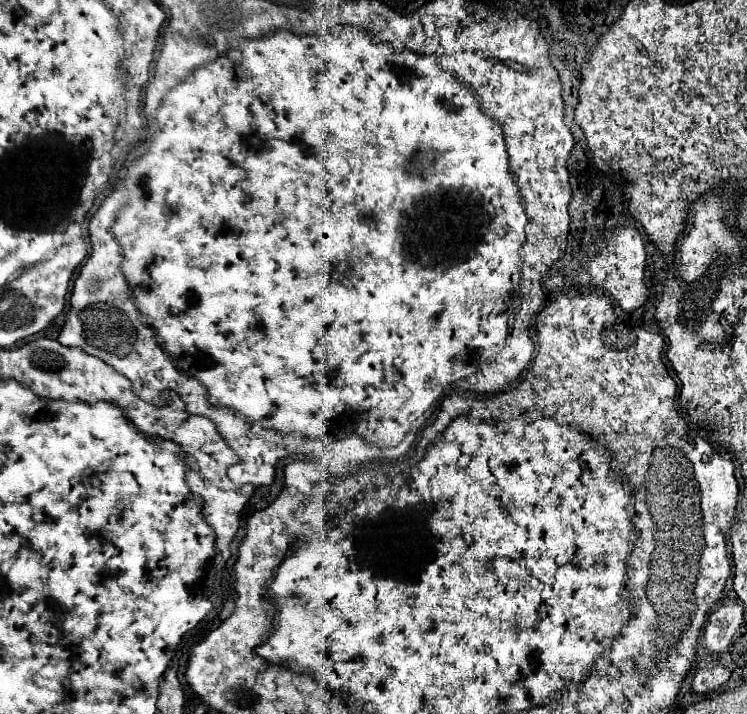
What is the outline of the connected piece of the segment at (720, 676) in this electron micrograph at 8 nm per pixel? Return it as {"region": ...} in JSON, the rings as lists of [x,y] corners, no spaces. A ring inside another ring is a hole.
{"region":[[[706,662],[706,664],[700,664],[700,668],[694,676],[692,688],[698,694],[708,694],[708,692],[714,692],[720,686],[724,686],[728,682],[728,678],[730,678],[730,670],[726,670],[722,664]]]}

